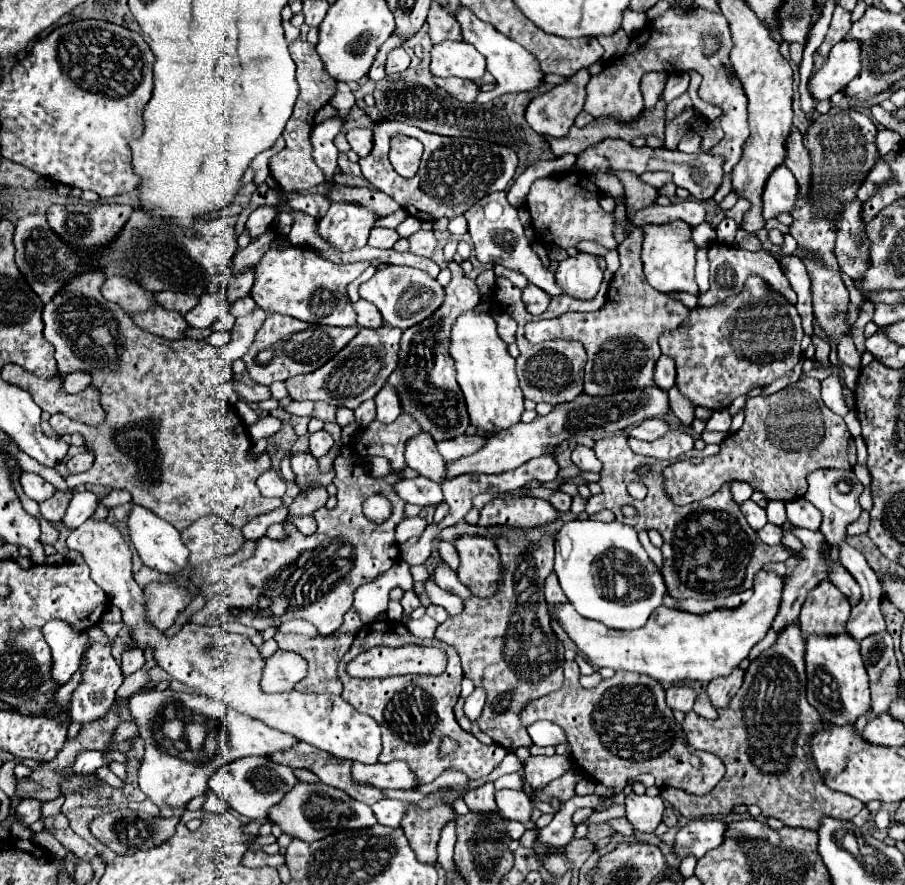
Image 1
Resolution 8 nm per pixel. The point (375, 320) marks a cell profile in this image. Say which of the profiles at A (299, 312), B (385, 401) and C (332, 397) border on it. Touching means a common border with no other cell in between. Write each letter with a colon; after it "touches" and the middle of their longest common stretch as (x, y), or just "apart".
A: touches (356, 314)
B: apart
C: touches (372, 328)

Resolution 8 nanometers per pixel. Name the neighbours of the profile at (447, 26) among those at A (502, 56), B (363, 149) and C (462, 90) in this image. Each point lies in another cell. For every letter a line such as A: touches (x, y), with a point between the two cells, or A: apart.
A: touches (459, 25)
B: apart
C: apart

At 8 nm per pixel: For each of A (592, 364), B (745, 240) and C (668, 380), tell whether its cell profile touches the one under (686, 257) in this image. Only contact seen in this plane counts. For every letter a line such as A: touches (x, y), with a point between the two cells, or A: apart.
A: touches (643, 269)
B: apart
C: apart

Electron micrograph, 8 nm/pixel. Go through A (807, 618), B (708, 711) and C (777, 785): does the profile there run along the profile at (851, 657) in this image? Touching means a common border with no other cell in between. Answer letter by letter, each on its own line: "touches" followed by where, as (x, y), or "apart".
A: touches (825, 634)
B: apart
C: touches (806, 684)

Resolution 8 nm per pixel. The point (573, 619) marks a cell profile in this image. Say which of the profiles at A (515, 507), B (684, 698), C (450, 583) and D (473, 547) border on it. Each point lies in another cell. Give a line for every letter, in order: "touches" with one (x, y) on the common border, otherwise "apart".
A: apart
B: touches (674, 684)
C: apart
D: apart

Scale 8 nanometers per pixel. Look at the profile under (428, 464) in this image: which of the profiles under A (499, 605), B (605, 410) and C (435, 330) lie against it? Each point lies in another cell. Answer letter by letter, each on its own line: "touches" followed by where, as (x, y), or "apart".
A: apart
B: touches (444, 470)
C: touches (429, 433)

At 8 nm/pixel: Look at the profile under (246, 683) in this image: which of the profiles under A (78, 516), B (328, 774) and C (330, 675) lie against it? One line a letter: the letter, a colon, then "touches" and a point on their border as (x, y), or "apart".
A: touches (81, 524)
B: touches (324, 750)
C: touches (316, 693)

